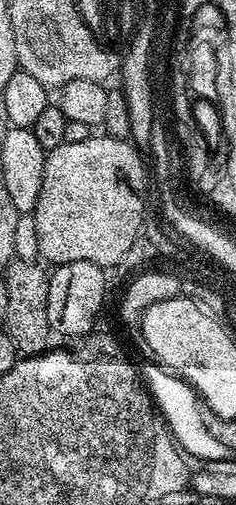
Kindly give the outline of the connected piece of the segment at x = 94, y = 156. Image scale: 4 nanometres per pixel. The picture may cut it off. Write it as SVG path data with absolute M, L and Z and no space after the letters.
M105 133L91 134L88 141L65 142L46 152L44 185L32 212L39 256L50 265L92 261L111 269L121 264L148 215L146 173L148 177L147 160L133 142Z

